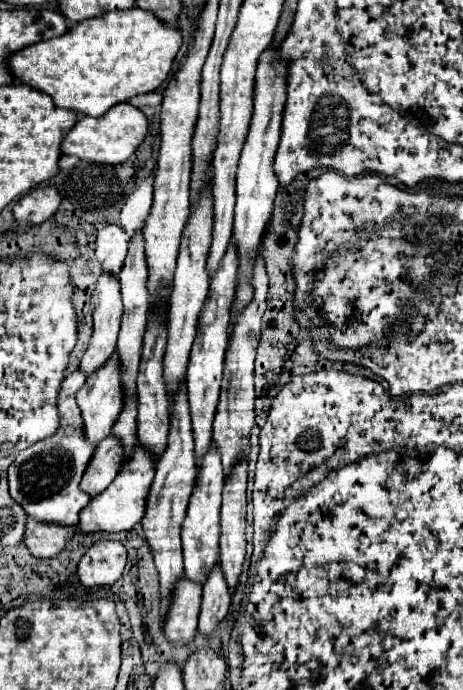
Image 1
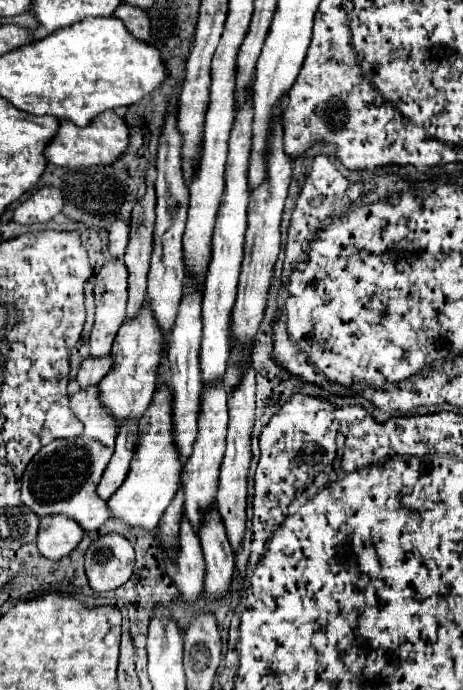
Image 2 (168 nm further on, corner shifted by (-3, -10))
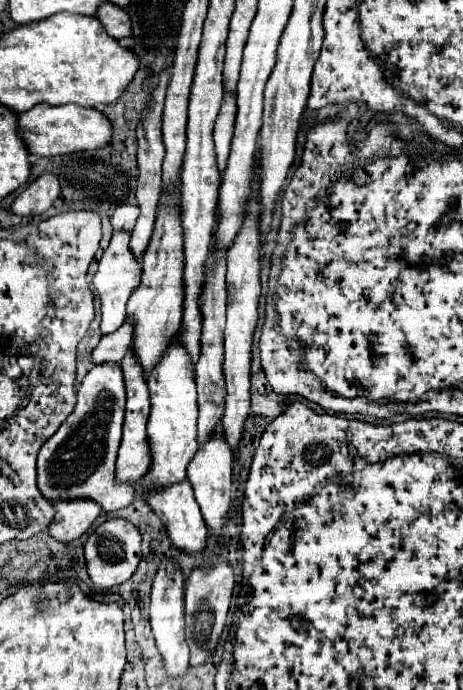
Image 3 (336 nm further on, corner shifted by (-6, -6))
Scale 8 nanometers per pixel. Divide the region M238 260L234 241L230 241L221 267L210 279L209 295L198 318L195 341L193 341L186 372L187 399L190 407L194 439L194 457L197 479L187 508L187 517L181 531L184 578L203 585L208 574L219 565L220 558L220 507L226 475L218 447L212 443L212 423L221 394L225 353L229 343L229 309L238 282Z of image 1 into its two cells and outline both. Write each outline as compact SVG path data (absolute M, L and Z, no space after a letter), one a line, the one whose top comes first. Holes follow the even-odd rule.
M230 241L224 254L221 267L215 277L210 279L209 295L198 318L195 341L193 341L186 372L187 399L190 407L194 439L194 457L196 473L200 471L204 455L207 455L212 443L212 423L221 394L225 353L229 343L229 309L234 298L238 282L238 260L234 241Z
M212 444L207 455L204 455L200 471L197 473L194 492L191 493L191 499L189 499L187 517L181 531L184 578L195 584L203 585L204 582L207 582L208 574L219 565L220 507L225 480L226 475L224 475L218 447Z

